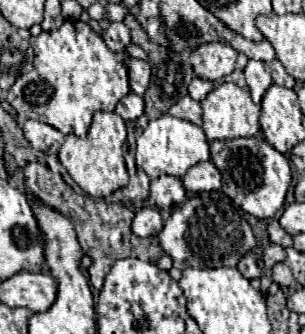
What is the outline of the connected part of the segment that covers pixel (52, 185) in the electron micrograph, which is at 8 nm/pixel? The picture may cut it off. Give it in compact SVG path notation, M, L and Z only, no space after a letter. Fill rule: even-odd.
M30 161L24 167L24 191L26 191L26 195L40 197L46 205L52 205L54 209L64 213L68 219L72 219L72 223L76 227L76 233L78 233L80 247L92 259L92 267L88 269L88 273L90 273L90 283L96 289L102 287L104 277L108 275L114 261L124 259L124 257L138 257L142 261L158 263L158 259L164 255L156 237L142 239L142 237L136 237L132 233L130 223L132 223L134 213L128 207L124 207L122 203L106 203L104 199L94 199L90 195L76 193L60 177L60 173L52 173L48 169L48 165L42 165L38 161Z

